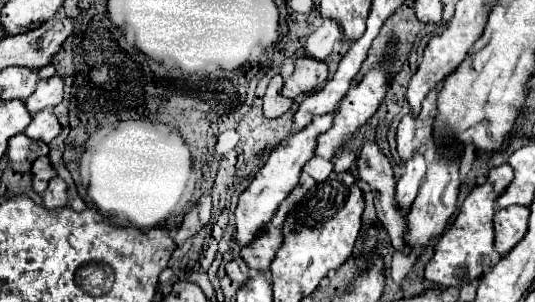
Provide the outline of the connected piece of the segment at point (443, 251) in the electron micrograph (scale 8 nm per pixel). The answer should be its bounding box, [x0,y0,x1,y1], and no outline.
[425,164,514,286]

